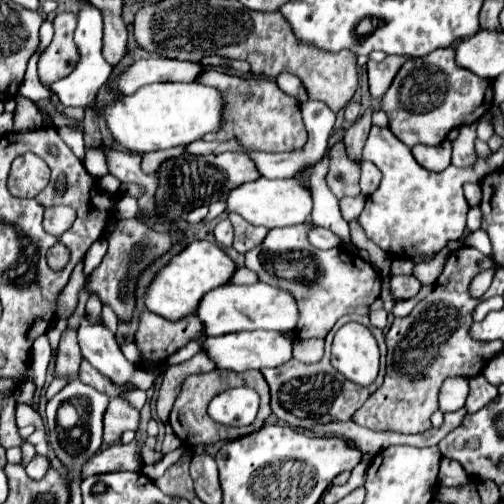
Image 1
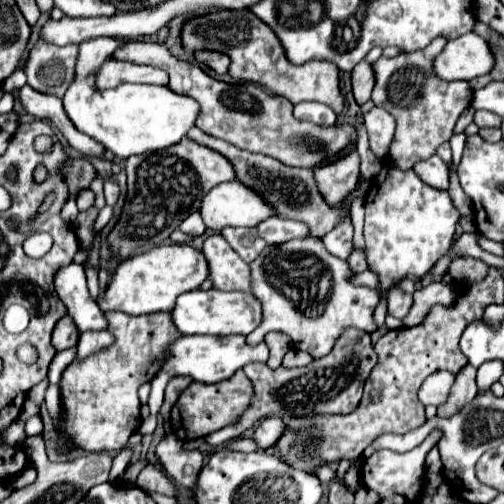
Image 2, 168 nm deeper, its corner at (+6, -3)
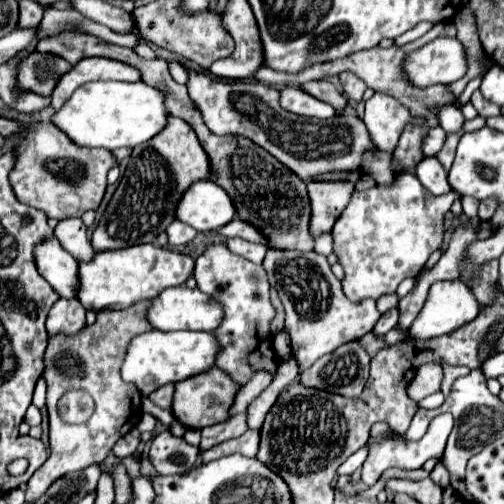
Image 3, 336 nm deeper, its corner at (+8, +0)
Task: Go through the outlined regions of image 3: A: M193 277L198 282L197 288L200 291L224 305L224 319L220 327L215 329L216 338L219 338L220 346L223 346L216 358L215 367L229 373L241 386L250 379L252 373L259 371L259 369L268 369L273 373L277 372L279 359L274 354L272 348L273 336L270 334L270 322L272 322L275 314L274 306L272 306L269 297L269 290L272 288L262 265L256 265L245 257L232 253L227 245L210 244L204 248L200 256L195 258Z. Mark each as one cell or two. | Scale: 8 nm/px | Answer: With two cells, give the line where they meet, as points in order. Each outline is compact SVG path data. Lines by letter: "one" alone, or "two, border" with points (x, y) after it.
A: one

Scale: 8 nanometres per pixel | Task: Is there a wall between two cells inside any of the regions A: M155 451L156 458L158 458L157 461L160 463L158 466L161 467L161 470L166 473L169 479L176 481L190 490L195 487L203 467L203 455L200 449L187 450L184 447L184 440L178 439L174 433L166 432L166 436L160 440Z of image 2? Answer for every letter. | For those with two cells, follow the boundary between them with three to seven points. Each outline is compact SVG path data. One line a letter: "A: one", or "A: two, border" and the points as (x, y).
A: one

